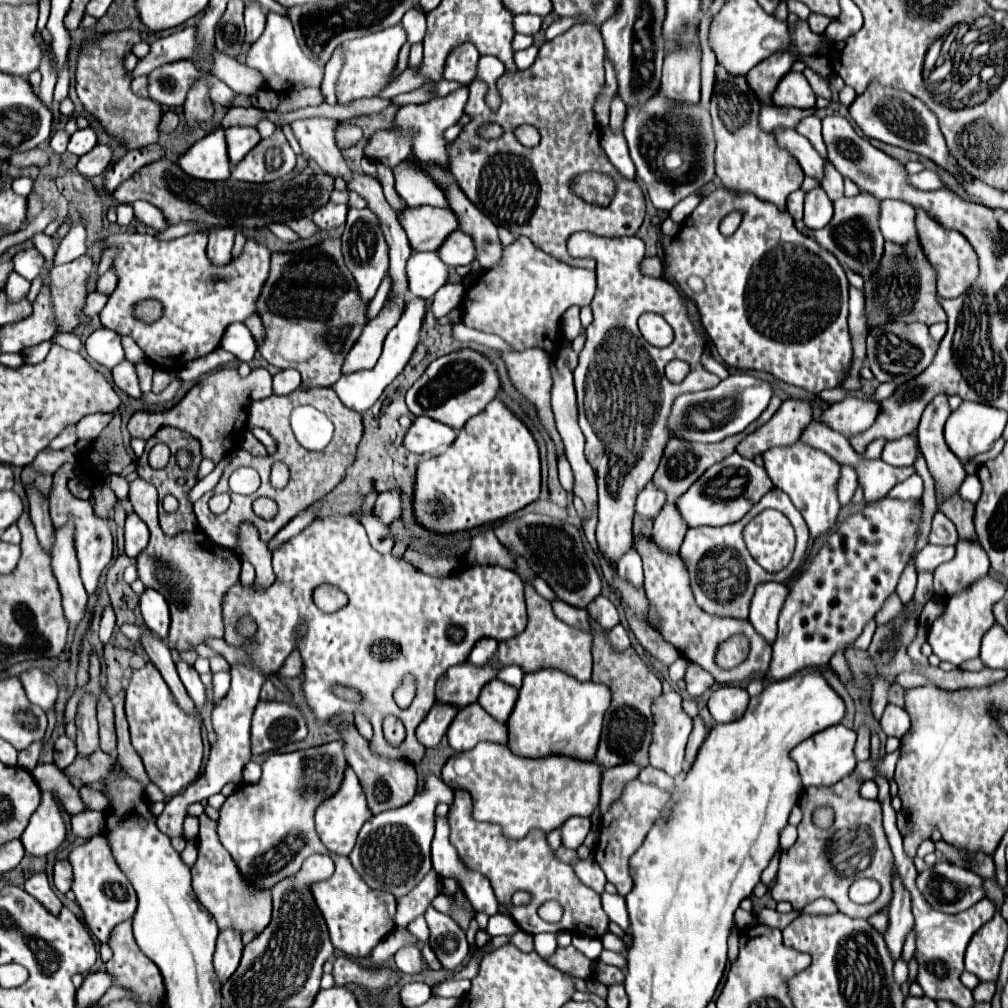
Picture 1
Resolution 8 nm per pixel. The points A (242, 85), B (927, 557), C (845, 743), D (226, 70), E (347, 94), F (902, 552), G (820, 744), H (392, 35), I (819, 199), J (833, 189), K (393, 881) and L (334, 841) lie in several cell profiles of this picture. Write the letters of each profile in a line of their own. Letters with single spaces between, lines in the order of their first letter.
A D
B
C G
E H
F
I
J
K
L

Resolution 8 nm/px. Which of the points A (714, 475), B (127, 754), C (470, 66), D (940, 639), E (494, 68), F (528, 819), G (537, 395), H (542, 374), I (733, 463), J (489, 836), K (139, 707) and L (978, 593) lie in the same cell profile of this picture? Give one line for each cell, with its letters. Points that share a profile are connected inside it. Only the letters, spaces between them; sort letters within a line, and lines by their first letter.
A I
B
C
D L
E
F
G H
J
K

